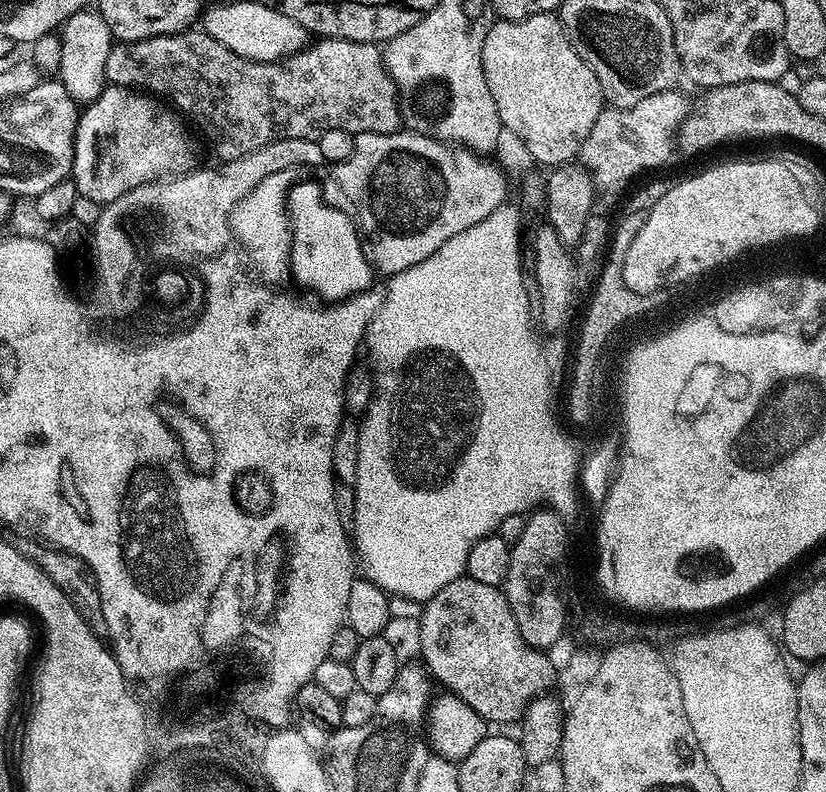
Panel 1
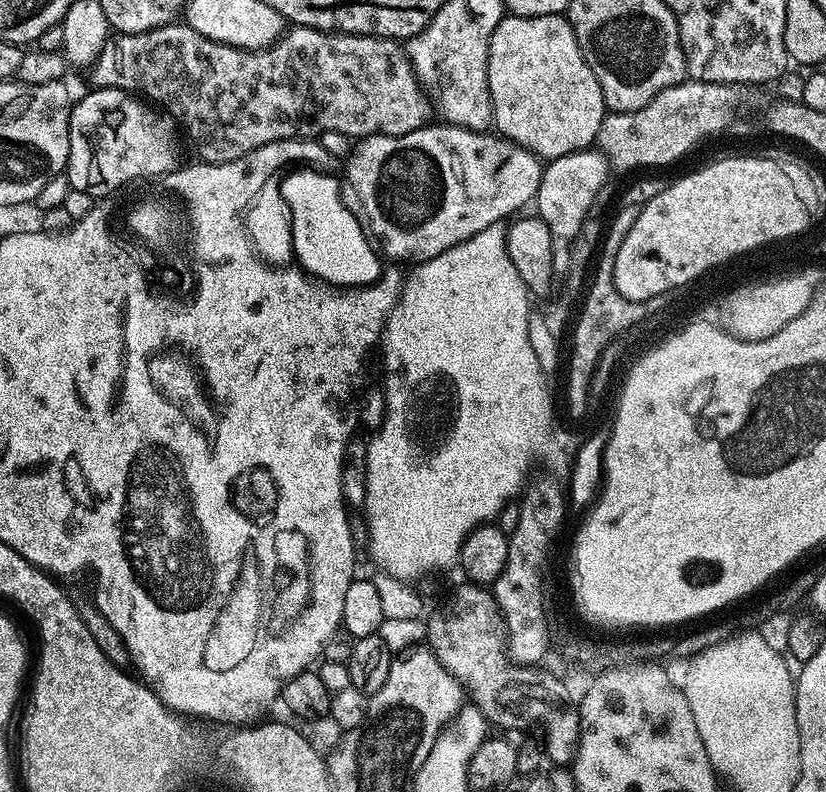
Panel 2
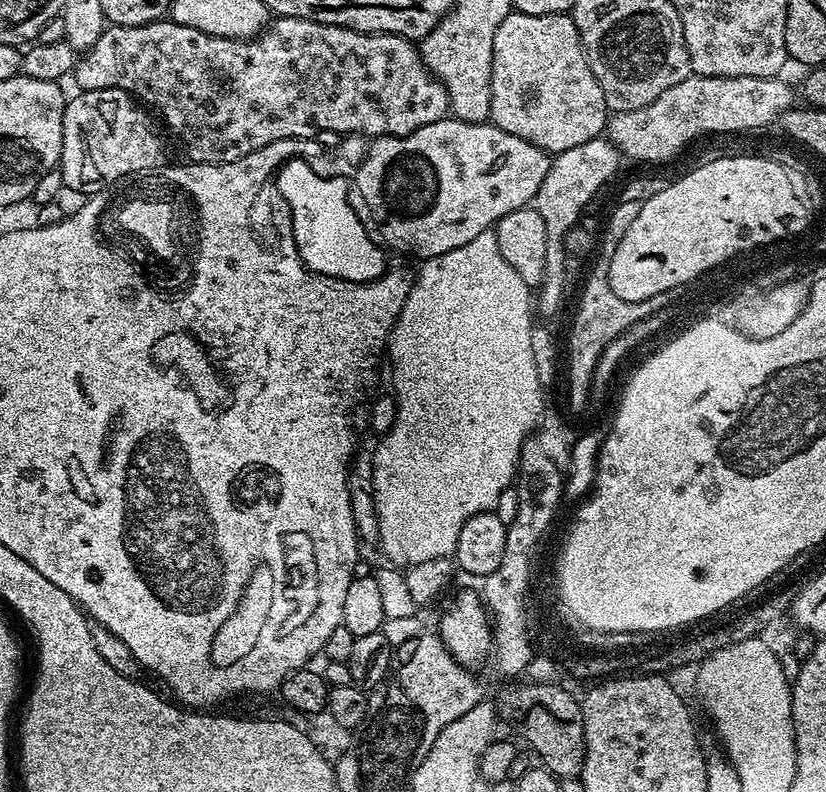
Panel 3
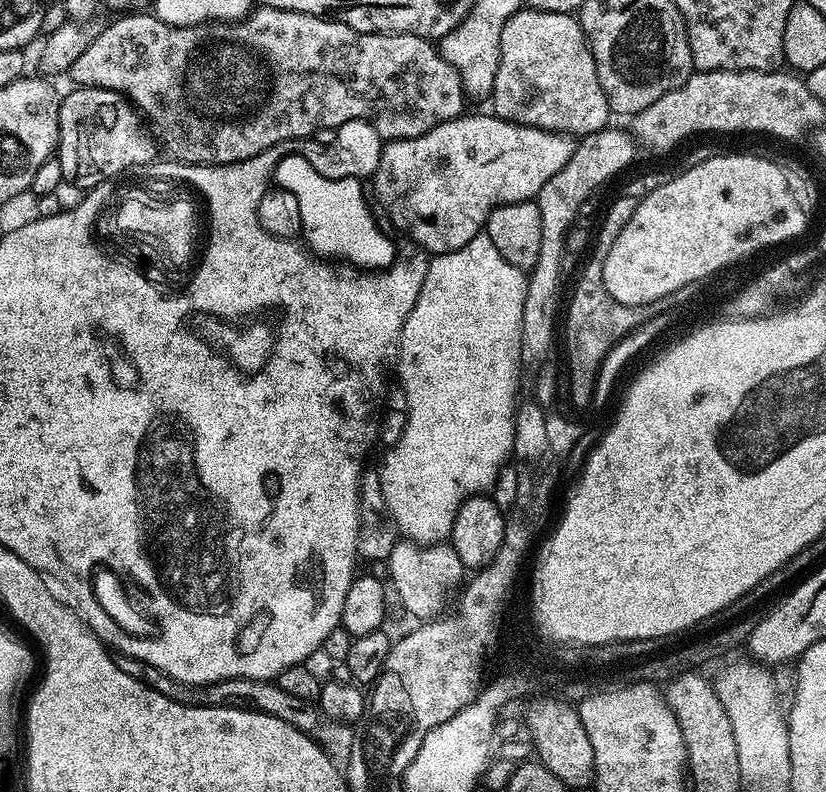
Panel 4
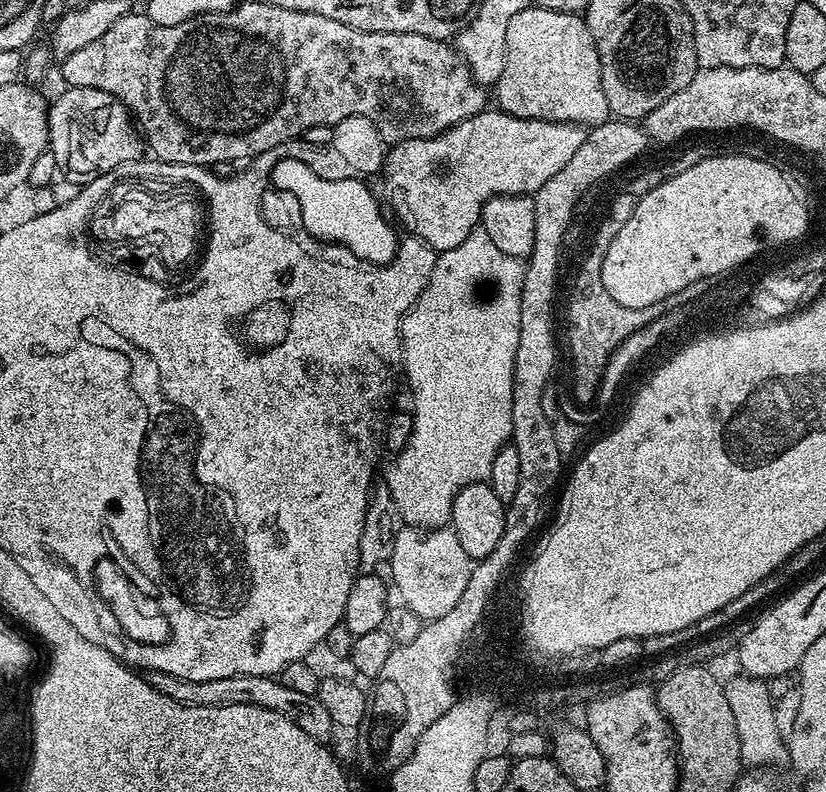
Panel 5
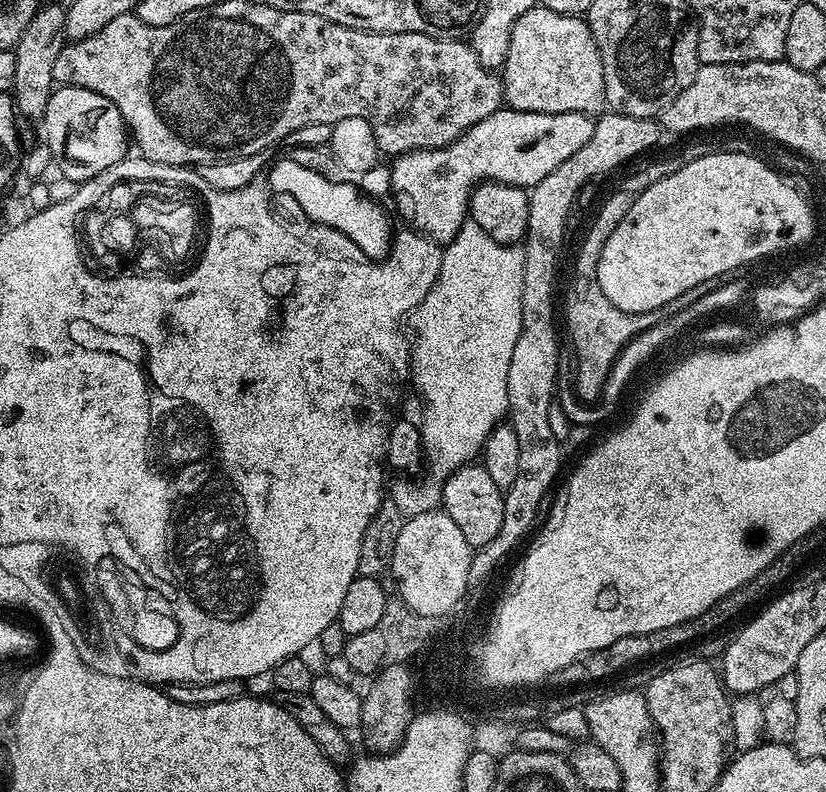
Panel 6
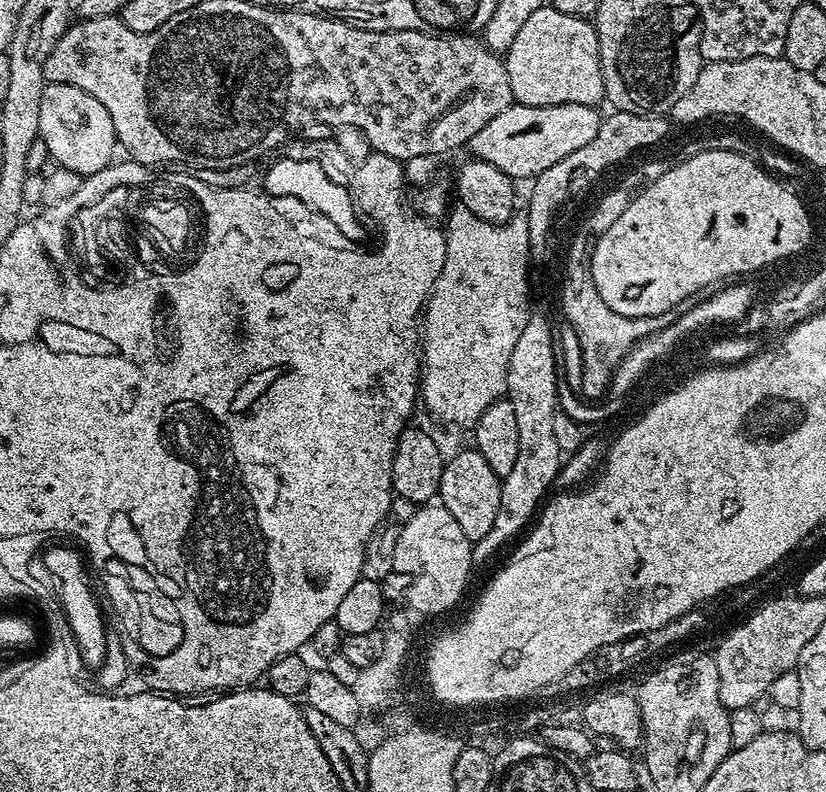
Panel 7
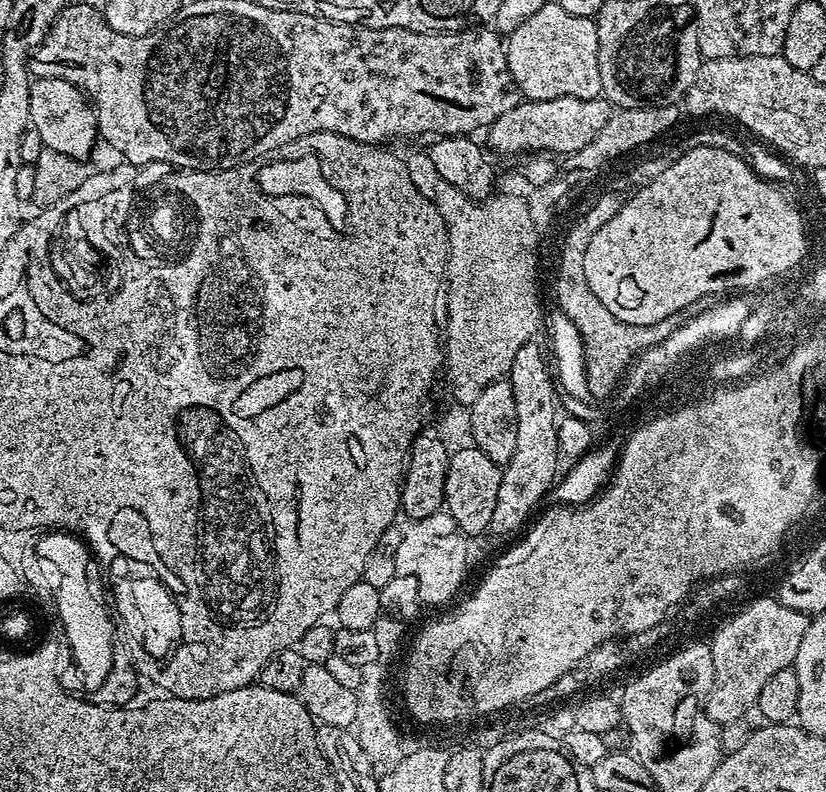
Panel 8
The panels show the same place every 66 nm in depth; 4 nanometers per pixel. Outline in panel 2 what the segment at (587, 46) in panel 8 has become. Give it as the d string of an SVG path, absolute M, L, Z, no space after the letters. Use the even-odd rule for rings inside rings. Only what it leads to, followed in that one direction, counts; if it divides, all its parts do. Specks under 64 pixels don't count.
M505 15L488 43L488 85L495 131L541 161L595 145L606 115L602 86L574 38L567 15Z

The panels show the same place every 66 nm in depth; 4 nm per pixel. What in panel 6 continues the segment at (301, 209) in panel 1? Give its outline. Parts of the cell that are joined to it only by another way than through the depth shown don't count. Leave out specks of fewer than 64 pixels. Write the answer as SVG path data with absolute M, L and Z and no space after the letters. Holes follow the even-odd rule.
M281 158L268 172L269 189L284 193L285 196L293 196L302 206L302 210L316 224L325 224L342 234L346 234L349 245L356 248L361 257L375 262L384 259L392 251L394 239L394 227L388 221L388 216L379 208L373 197L365 194L359 187L352 184L343 184L343 179L331 180L323 176L323 171L307 169L287 158Z

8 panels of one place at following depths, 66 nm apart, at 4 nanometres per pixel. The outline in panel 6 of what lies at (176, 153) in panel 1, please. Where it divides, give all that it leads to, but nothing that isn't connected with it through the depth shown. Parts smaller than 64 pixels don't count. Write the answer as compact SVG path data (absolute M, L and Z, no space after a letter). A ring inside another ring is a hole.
M57 87L46 102L42 123L43 143L52 151L55 167L60 167L59 175L65 180L92 180L99 172L114 167L123 158L128 144L130 148L130 136L122 114L118 114L118 106L110 98L102 98L102 94L94 94L94 90Z

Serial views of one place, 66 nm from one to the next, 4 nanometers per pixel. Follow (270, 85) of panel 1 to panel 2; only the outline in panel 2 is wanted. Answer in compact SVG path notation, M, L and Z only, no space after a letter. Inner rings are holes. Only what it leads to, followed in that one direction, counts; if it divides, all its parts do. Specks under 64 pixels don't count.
M173 22L149 32L139 32L138 34L122 32L109 35L96 62L92 64L90 73L92 73L93 85L96 88L117 88L123 92L143 94L153 105L159 106L167 112L183 131L184 128L188 131L188 136L192 139L197 154L200 155L197 157L206 164L234 162L234 158L242 158L242 154L250 154L250 150L258 150L258 146L266 146L266 142L278 142L282 139L319 138L326 131L340 131L351 138L401 136L423 128L429 123L430 101L416 80L405 49L395 39L382 36L353 36L338 32L319 32L316 28L292 26L272 47L262 48L258 52L249 52L246 48L235 48L229 44L206 38L202 34L198 34L198 30L191 28L187 22Z

